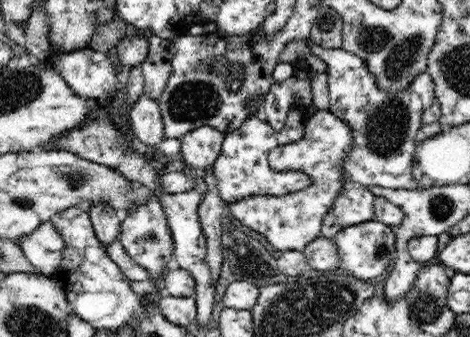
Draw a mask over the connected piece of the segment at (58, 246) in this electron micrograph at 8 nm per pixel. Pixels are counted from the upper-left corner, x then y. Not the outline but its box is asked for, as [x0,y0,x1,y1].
[19,221,66,276]

